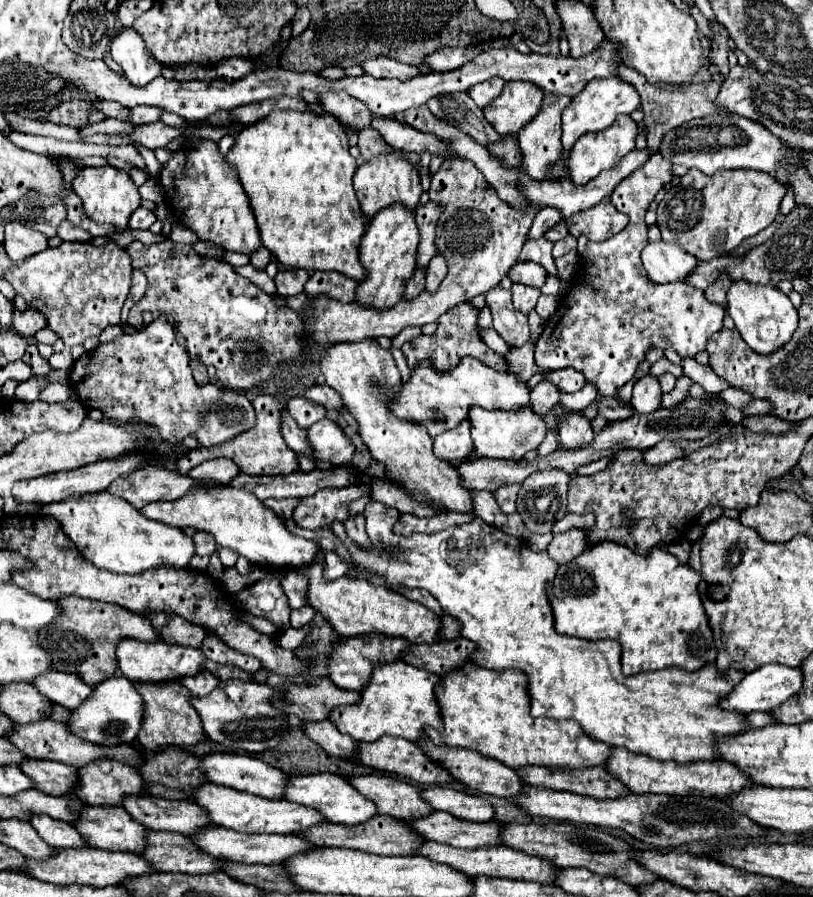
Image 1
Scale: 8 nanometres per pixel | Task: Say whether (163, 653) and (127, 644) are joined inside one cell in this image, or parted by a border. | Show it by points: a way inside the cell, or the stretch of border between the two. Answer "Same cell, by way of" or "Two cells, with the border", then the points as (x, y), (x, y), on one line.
Same cell, by way of (158, 656)

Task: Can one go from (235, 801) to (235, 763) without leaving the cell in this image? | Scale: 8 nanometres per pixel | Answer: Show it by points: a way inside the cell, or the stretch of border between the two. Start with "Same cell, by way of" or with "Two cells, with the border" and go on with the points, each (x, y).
Two cells, with the border (209, 782), (225, 785), (236, 791), (251, 793), (264, 799), (284, 800)

